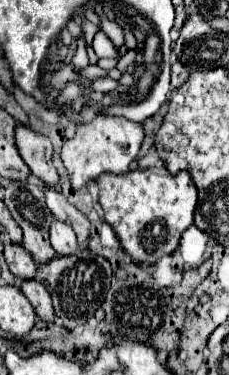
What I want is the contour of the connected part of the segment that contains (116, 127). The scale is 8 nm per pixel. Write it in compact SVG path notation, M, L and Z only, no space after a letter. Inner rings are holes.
M96 115L90 123L78 125L74 139L62 145L62 161L68 169L72 189L76 191L76 189L86 187L106 169L128 169L130 161L134 161L140 151L142 139L144 139L142 125L126 121L122 117Z

